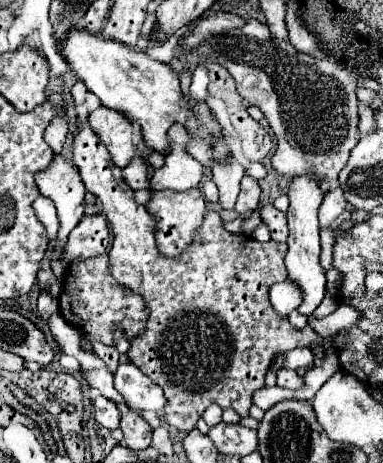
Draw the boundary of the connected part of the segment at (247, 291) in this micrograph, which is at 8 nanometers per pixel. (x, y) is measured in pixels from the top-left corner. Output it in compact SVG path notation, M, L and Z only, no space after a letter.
M78 119L78 133L74 135L72 147L72 161L78 167L86 189L100 199L102 211L108 217L114 233L114 243L110 249L112 275L118 279L118 283L142 295L150 307L150 323L146 323L146 331L138 339L132 339L128 359L164 389L168 401L164 407L164 417L168 425L190 433L204 409L212 403L220 405L222 409L232 407L240 417L246 417L252 405L252 393L264 385L264 377L276 355L294 347L310 347L310 343L318 343L320 347L324 343L324 347L332 347L332 337L322 339L310 327L296 329L286 317L280 317L270 307L270 285L288 277L284 265L284 255L288 251L286 243L258 243L250 235L228 233L220 221L220 215L216 211L208 211L188 249L178 257L164 257L156 247L154 217L144 205L134 203L134 191L124 183L120 169L110 161L108 149L92 131L88 119Z

